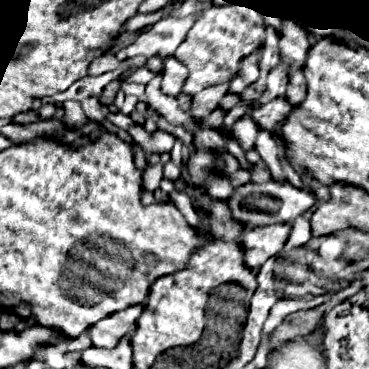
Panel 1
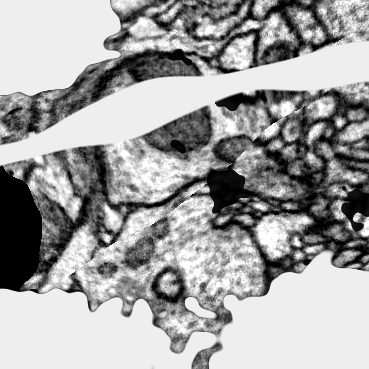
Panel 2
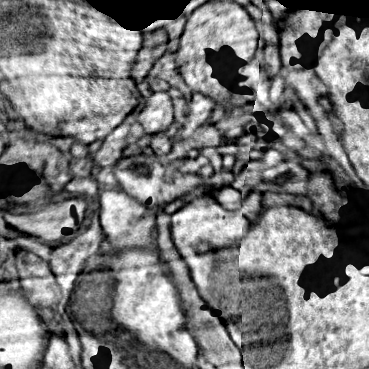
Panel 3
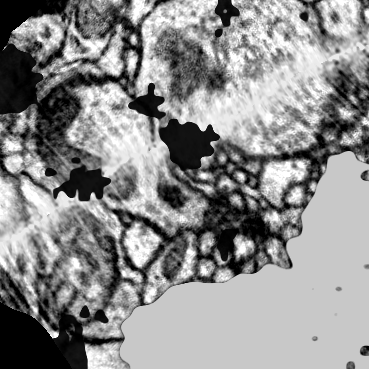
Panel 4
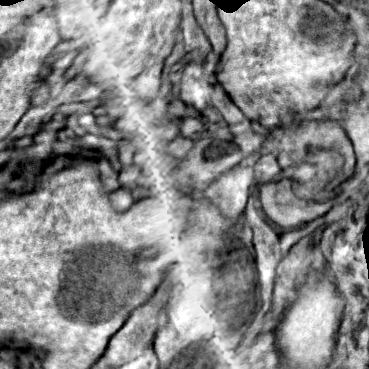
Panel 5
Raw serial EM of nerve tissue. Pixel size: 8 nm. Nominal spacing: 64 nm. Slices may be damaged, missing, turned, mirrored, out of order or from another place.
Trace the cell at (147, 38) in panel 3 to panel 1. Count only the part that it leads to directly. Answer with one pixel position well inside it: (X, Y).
(296, 88)

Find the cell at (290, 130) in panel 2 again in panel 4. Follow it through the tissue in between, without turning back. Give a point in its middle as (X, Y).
(205, 268)

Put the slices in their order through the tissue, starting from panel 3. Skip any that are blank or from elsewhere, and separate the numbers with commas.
3, 5, 1, 4, 2

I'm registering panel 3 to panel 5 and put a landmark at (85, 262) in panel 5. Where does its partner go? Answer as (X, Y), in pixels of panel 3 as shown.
(266, 299)

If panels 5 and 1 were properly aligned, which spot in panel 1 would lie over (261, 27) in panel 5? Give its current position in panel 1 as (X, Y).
(344, 99)

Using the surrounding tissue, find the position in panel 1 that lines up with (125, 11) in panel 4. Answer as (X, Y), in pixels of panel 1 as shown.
(72, 351)

